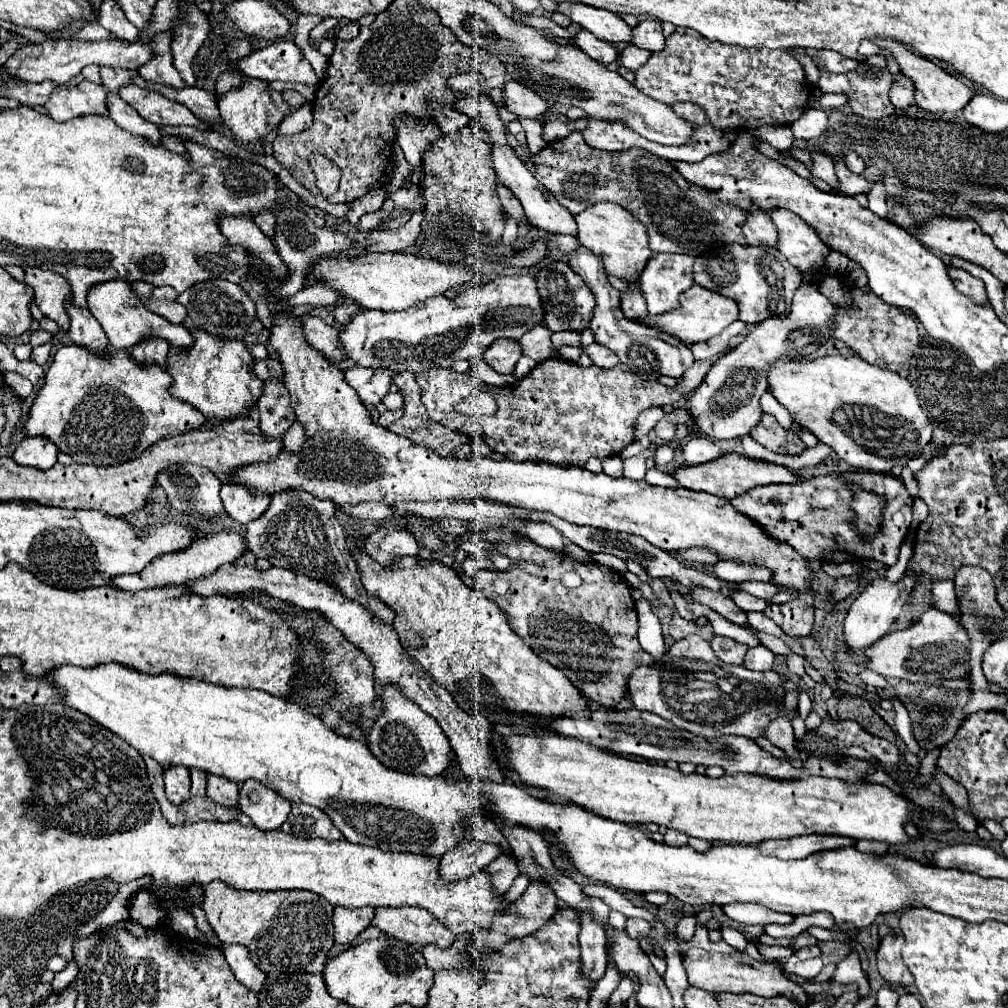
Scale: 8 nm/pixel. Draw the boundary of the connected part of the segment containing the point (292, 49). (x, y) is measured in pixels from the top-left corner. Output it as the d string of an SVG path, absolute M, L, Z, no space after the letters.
M280 40L266 48L252 52L250 56L236 62L236 66L252 78L260 80L284 80L284 82L302 82L316 84L318 78L304 58L302 50L294 40Z

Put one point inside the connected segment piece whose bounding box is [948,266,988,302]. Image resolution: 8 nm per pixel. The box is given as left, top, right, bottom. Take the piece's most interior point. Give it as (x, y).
(972, 287)

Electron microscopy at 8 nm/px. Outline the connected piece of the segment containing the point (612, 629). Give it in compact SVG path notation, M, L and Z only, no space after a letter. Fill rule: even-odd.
M488 526L486 530L478 532L484 540L496 544L494 548L502 554L506 554L512 562L532 562L542 566L544 570L534 576L528 574L522 568L508 568L506 572L478 572L472 588L480 594L484 594L488 600L496 602L500 606L500 610L504 610L508 622L512 624L512 630L516 630L516 634L548 664L556 666L558 670L564 672L564 676L592 702L596 702L602 708L616 708L618 702L622 700L624 694L624 684L628 680L628 674L636 668L636 666L650 666L654 662L654 658L642 650L642 646L638 644L638 616L636 616L636 608L634 608L634 600L630 596L630 588L628 584L620 578L620 574L616 574L614 570L588 562L588 564L580 564L576 560L572 560L568 554L564 552L552 552L546 548L540 548L538 544L530 542L528 538L524 538L524 542L512 542L510 530L508 528L494 528ZM566 572L576 572L582 576L582 586L578 588L566 588L562 586L560 578Z

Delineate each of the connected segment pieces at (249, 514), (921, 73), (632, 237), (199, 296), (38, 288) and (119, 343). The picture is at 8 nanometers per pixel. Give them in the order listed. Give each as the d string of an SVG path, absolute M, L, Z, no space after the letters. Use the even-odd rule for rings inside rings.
M224 484L220 498L228 516L240 524L248 524L260 518L260 514L264 514L264 510L270 506L270 498L264 498L264 494L252 494L246 486L240 484Z
M878 38L874 44L876 44L878 48L882 48L882 50L888 50L888 52L896 58L896 62L898 62L898 66L900 66L900 72L902 72L906 78L912 80L912 84L914 84L914 88L916 88L914 100L916 100L916 106L918 106L918 108L928 110L928 112L958 112L958 110L962 110L962 108L970 102L970 98L974 96L972 88L966 86L958 76L952 76L952 74L948 74L946 70L942 70L940 66L936 66L934 62L924 60L924 58L912 54L912 52L906 50L900 42L892 42L892 40L882 40L882 38Z
M600 202L588 206L584 212L576 216L578 224L578 240L584 248L602 258L604 268L610 276L616 276L626 282L636 282L642 274L646 262L652 258L652 250L648 246L648 232L640 220L636 220L628 210L616 206L612 202Z
M208 280L194 284L190 290L182 292L178 296L178 302L186 306L188 316L194 324L198 324L200 330L206 330L208 334L220 336L220 338L240 338L244 336L246 328L256 318L256 306L250 300L250 296L238 286L228 280Z
M26 268L26 284L34 288L34 300L42 314L54 320L62 332L68 332L70 318L66 304L72 302L74 294L68 282L60 278L60 274L40 268Z
M110 280L110 282L92 286L92 290L88 292L88 306L90 306L92 316L102 324L114 350L130 350L132 346L148 340L148 338L162 338L168 342L168 346L180 348L180 350L190 348L194 342L194 338L186 326L170 324L164 318L148 312L144 308L144 304L140 302L140 296L134 294L130 284L124 280Z

